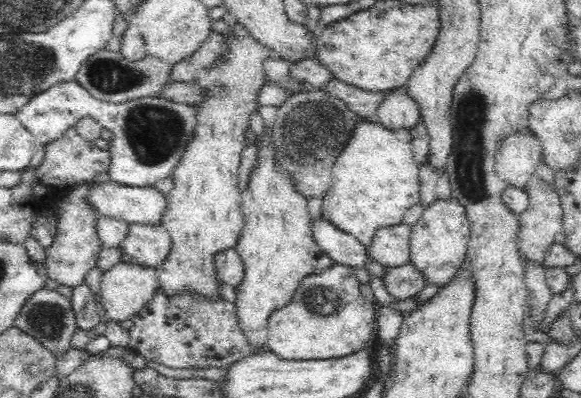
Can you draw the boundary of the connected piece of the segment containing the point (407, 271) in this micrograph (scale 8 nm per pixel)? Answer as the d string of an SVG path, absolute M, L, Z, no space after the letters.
M409 262L403 266L387 266L384 277L381 278L385 289L393 299L405 300L414 297L425 288L425 277L413 263Z

